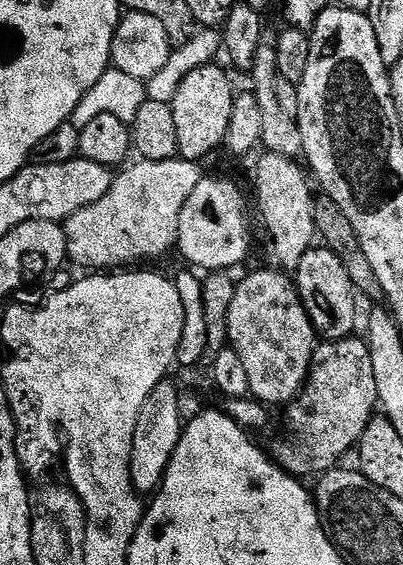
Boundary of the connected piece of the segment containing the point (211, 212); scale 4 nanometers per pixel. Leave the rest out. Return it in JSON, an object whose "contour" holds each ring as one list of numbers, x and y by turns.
{"contour":[[201,178,198,186,194,186,194,194,190,194,190,198,186,198,186,206,182,206,182,214,178,218,178,238,176,239,176,248,181,252,186,259,189,260,191,267,196,270,205,268,205,273,223,272,225,270,232,270,235,264,240,264,248,256,248,251,252,248,252,228,248,225,248,204,250,208,250,200,244,197,244,192,232,180,208,180,208,178]]}

